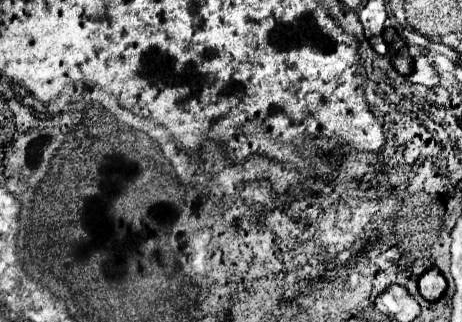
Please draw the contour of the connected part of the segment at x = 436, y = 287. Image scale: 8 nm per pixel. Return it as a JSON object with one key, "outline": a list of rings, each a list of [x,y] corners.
{"outline":[[[428,269],[420,279],[418,279],[418,287],[420,287],[420,293],[424,299],[428,301],[436,301],[444,295],[446,291],[446,279],[444,275],[440,273],[440,269]]]}

